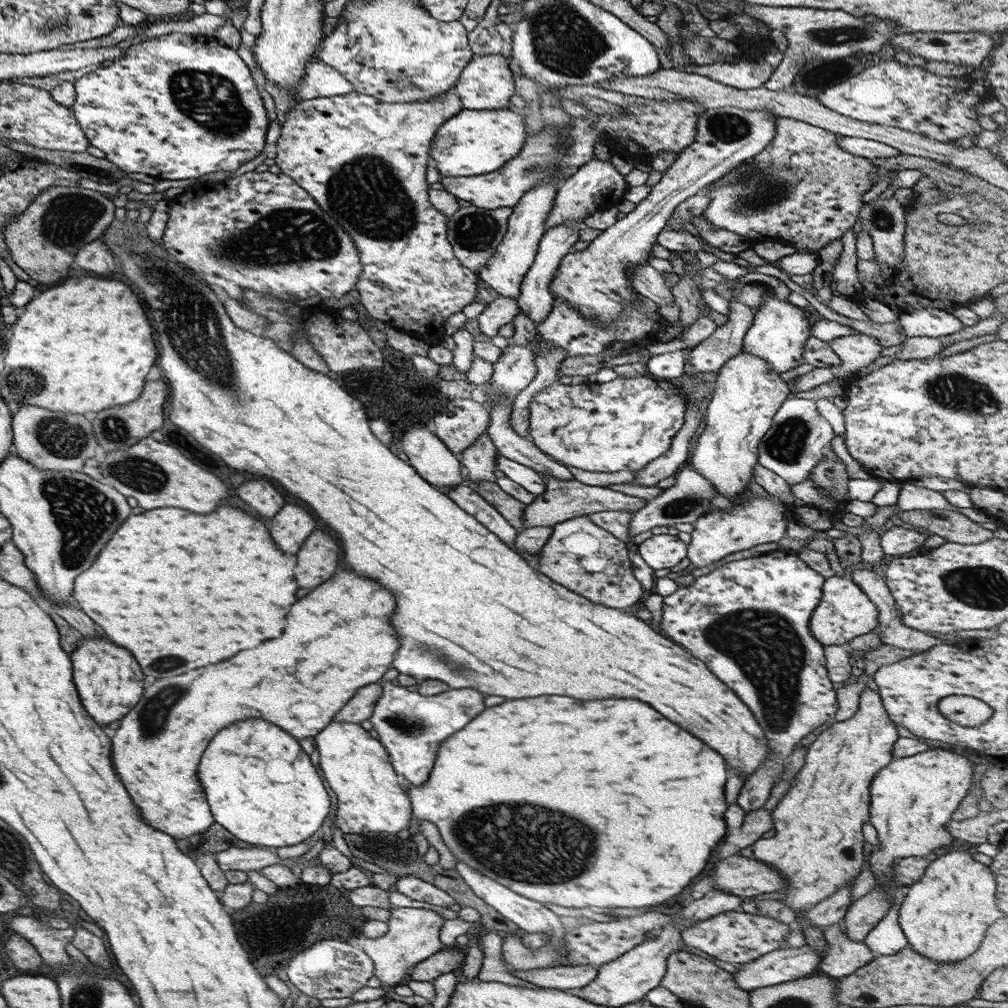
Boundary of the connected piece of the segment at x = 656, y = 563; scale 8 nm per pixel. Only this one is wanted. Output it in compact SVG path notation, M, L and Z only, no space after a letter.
M669 534L652 535L638 544L636 550L653 571L671 568L686 557L686 544Z

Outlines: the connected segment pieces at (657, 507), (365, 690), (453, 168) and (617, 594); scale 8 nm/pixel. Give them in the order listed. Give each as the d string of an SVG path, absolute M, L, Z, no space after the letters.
M690 468L678 470L673 476L675 483L672 486L662 490L656 497L647 500L647 504L644 504L643 507L629 517L629 537L635 537L653 527L663 526L667 528L667 525L693 522L693 520L705 514L710 505L713 505L711 498L721 495L713 488L713 484L709 484L709 480L705 480L703 476L699 476L699 473Z
M377 682L358 688L355 694L339 708L333 719L337 722L349 722L349 724L359 724L367 720L375 708L380 692L381 686Z
M508 108L465 110L445 120L431 139L429 153L439 176L477 176L493 172L519 153L525 141L525 116Z
M587 515L577 516L552 527L551 535L541 547L539 562L536 569L557 584L567 587L567 590L579 596L609 608L629 610L630 606L643 598L643 589L631 572L631 562L628 557L626 543L614 538L609 532L592 524Z

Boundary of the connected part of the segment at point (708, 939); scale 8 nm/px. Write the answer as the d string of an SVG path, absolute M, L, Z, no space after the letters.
M728 911L689 924L688 928L681 932L681 937L682 942L688 947L697 948L717 960L742 965L772 950L781 948L782 941L789 933L790 928L790 925L781 924L767 916Z

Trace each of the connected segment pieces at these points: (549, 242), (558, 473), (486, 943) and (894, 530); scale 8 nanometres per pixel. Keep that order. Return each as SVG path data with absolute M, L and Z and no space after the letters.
M563 222L559 226L553 226L553 228L547 228L544 230L543 236L539 239L538 249L534 256L534 260L527 272L525 272L524 280L521 280L519 284L519 296L517 296L517 306L519 312L533 322L533 324L539 324L547 318L549 310L551 310L551 304L553 304L552 294L549 292L549 281L551 281L553 273L559 261L569 253L573 244L578 240L577 232L581 228L581 222Z
M505 398L494 403L494 408L489 413L490 424L486 432L496 448L496 453L516 464L535 470L537 474L545 474L557 480L573 480L569 469L540 452L532 441L513 432L508 422L511 408L512 401Z
M483 930L483 942L480 944L482 949L481 967L477 978L481 981L501 982L511 986L527 986L533 988L531 984L517 980L516 977L507 973L506 962L501 956L502 936L492 931Z
M889 526L887 530L879 532L878 540L885 555L899 556L922 546L926 536L913 530L907 530L907 528Z

